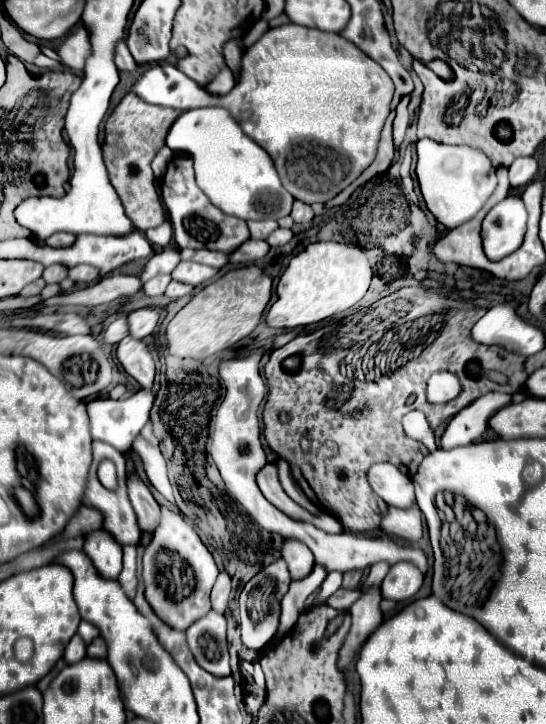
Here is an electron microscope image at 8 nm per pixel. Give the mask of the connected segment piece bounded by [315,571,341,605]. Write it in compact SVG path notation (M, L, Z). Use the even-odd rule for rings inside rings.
M329 571L327 579L325 579L325 581L323 581L323 585L321 585L319 599L315 601L315 605L325 603L325 601L327 601L327 597L329 597L329 595L333 595L339 587L341 587L341 573L339 573L339 571Z

